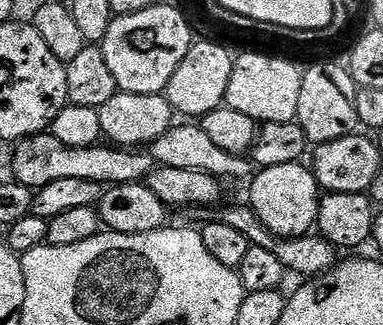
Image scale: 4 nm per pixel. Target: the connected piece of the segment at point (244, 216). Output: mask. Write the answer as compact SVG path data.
M247 203L227 204L215 208L197 208L194 216L200 219L199 223L201 225L222 222L222 226L234 226L234 230L239 230L248 239L251 247L270 250L270 254L277 256L278 262L282 262L282 266L289 273L297 272L298 275L304 276L300 278L315 278L322 275L323 272L329 272L331 268L336 267L338 249L324 239L323 236L309 234L307 236L295 236L294 238L282 238L274 235L270 230L266 230L266 226L262 226L262 218L258 218L256 211Z

